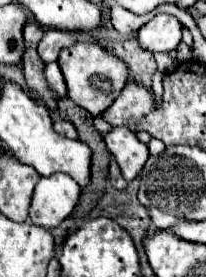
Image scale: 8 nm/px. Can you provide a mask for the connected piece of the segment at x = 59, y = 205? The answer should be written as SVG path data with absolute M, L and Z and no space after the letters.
M54 173L52 177L40 177L30 205L30 221L44 229L54 229L74 211L78 197L80 187L70 175Z

